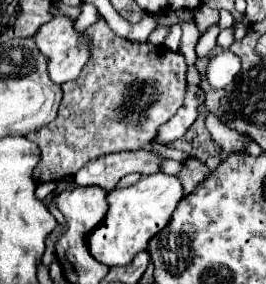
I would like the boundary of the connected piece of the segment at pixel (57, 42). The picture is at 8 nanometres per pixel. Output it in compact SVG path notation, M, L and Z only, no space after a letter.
M53 17L33 35L37 49L47 57L47 71L53 83L63 85L79 77L89 59L89 39L73 29L73 19Z

